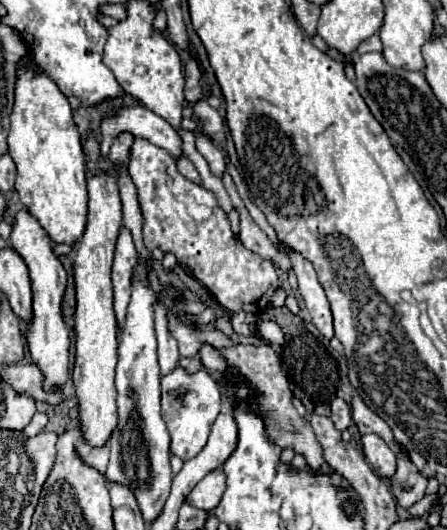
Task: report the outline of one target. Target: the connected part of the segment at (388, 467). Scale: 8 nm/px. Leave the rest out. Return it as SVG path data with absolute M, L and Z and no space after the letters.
M366 434L362 436L362 446L364 446L364 456L368 464L374 468L374 472L380 478L392 478L396 472L396 456L388 448L388 444L376 436L376 434Z

